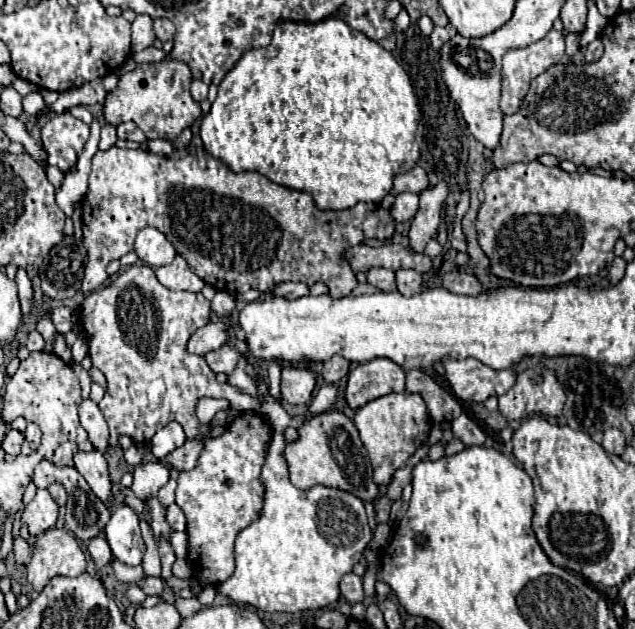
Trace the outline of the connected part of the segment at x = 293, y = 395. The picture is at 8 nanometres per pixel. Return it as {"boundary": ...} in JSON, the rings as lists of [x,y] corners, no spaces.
{"boundary":[[[282,367],[282,399],[292,405],[302,405],[312,399],[316,373],[300,367]]]}

